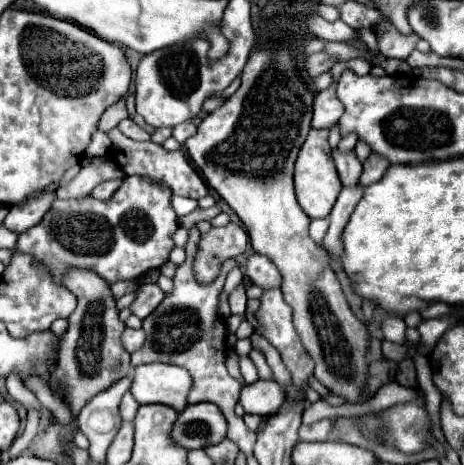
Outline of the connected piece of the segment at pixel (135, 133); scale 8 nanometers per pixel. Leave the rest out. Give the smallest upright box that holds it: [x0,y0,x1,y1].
[118,119,150,141]

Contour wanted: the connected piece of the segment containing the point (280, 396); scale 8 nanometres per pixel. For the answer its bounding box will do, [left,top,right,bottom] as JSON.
[240,379,286,415]

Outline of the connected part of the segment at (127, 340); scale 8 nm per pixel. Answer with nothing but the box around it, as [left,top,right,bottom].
[122,327,144,353]

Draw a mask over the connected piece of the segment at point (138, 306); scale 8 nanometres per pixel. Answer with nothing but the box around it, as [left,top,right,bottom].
[130,283,164,319]

